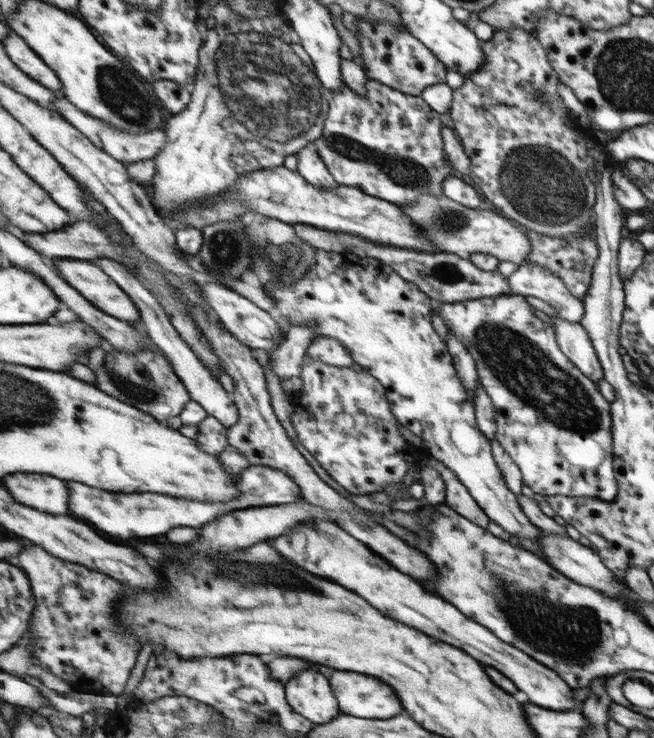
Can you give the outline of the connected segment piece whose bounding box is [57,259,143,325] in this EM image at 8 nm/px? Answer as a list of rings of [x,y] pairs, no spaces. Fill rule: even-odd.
[[[62,259],[58,262],[58,270],[62,270],[62,276],[78,288],[100,310],[116,318],[126,320],[134,325],[134,322],[143,322],[142,311],[135,299],[124,291],[115,279],[112,278],[101,266],[93,261],[80,259]]]

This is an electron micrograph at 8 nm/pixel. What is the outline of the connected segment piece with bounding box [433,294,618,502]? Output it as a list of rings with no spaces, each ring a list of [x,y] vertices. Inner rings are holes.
[[[514,294],[462,302],[434,302],[433,308],[476,361],[479,381],[492,399],[496,414],[495,439],[520,469],[526,491],[547,497],[593,497],[612,501],[618,486],[612,466],[610,402],[606,410],[606,398],[600,394],[598,383],[589,379],[563,353],[554,328],[532,314],[523,296]]]

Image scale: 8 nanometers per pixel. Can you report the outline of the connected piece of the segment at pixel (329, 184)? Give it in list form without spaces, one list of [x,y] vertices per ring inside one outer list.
[[[310,142],[296,152],[298,160],[298,171],[309,183],[320,187],[320,189],[336,189],[338,182],[327,169],[326,163],[320,158],[314,144]]]

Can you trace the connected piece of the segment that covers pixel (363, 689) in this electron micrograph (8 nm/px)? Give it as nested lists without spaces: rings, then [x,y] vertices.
[[[334,672],[332,690],[340,698],[340,710],[356,718],[386,720],[402,712],[402,706],[388,684],[356,672]]]

